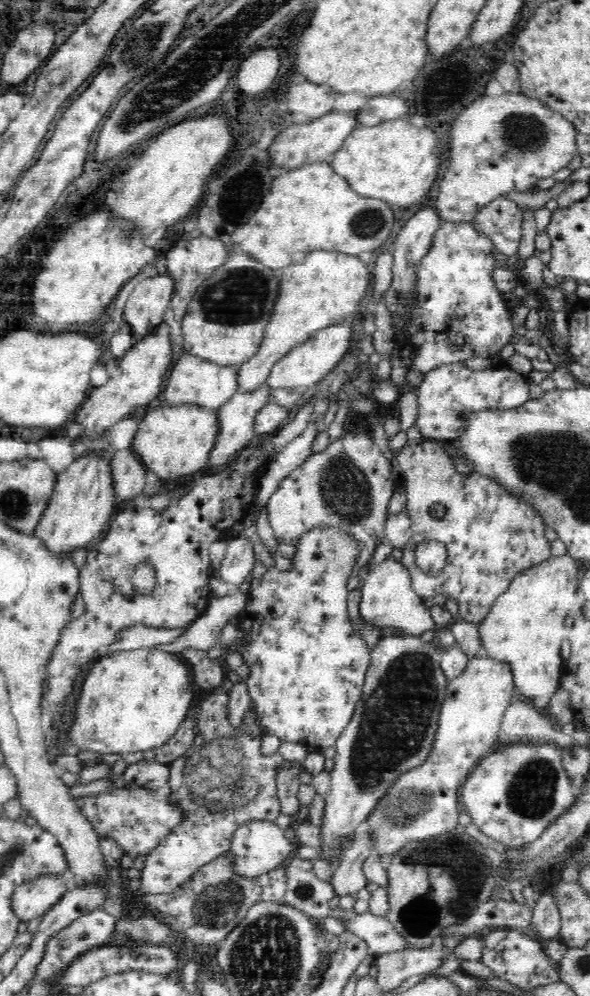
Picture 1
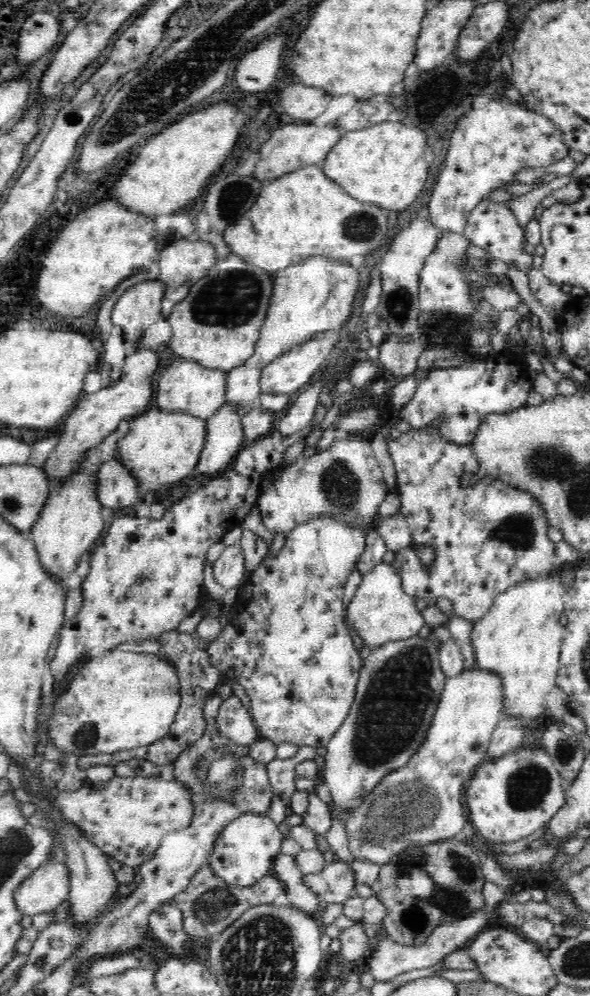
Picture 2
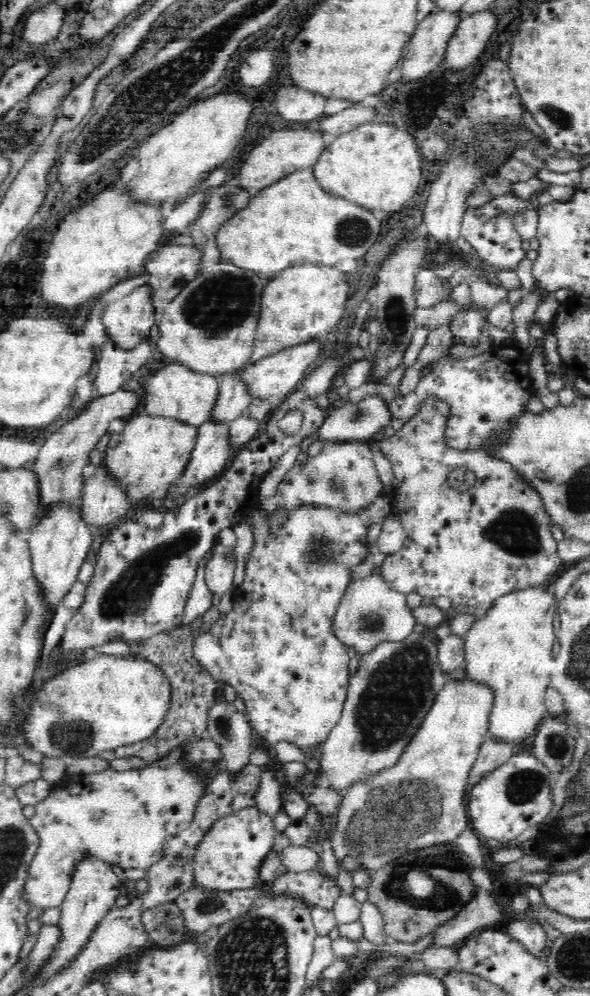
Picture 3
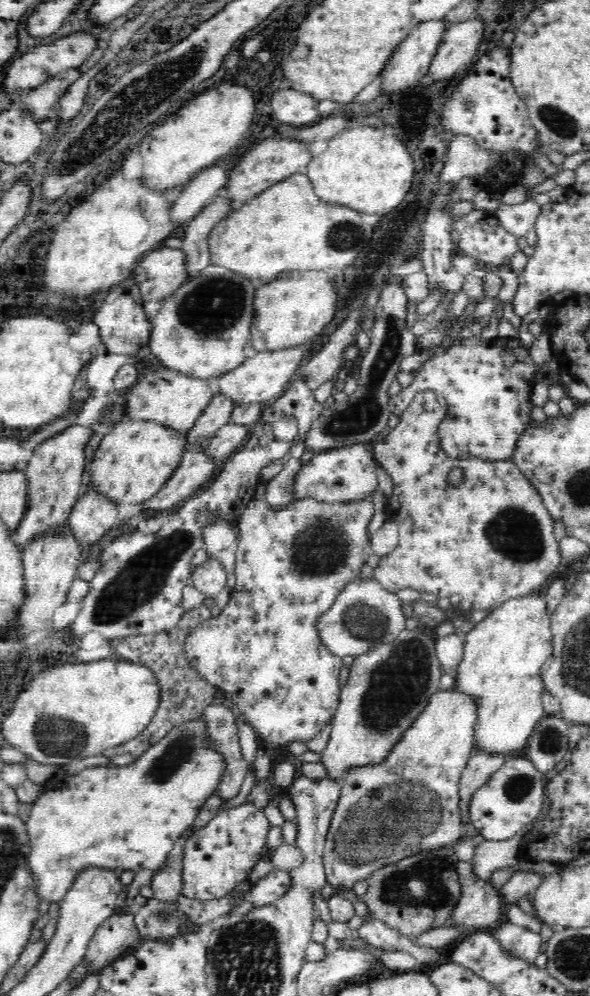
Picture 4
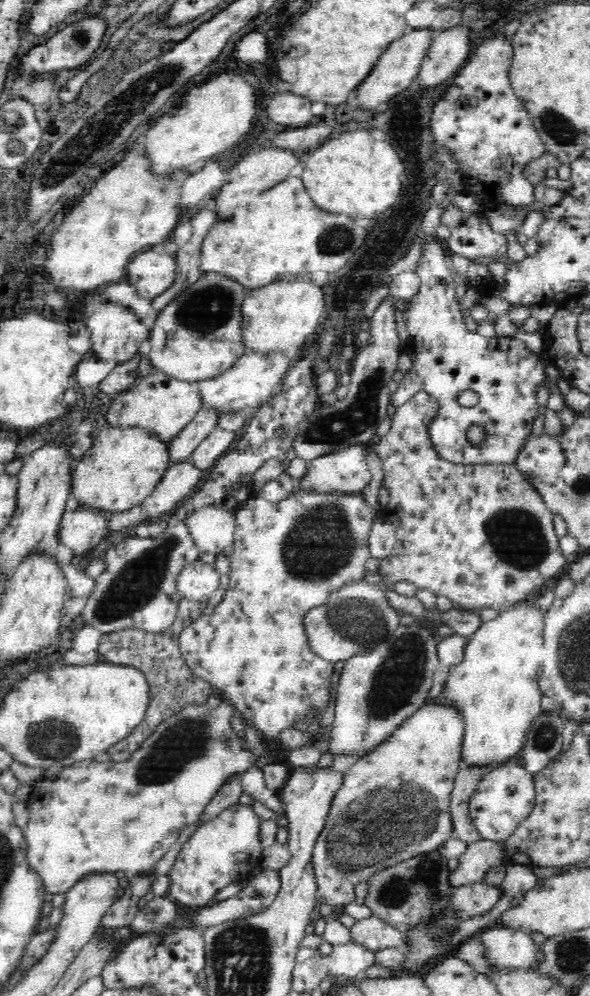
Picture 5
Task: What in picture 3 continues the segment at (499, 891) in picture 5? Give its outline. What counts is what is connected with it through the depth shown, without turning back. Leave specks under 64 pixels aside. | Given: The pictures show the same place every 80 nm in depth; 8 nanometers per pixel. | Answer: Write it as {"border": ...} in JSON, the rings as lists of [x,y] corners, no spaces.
{"border":[[[472,867],[472,882],[476,886],[475,897],[466,908],[452,915],[450,921],[434,928],[428,947],[458,948],[472,934],[491,928],[502,918],[495,897],[496,885],[488,870]]]}

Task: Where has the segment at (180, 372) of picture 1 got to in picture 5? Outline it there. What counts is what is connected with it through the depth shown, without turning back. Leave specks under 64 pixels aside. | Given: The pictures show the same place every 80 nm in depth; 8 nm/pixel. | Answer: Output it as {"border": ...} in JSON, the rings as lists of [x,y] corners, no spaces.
{"border":[[[154,371],[137,380],[127,391],[113,396],[112,404],[104,414],[104,422],[112,428],[143,430],[156,440],[168,444],[194,418],[198,409],[200,401],[195,384],[169,379],[162,372]]]}

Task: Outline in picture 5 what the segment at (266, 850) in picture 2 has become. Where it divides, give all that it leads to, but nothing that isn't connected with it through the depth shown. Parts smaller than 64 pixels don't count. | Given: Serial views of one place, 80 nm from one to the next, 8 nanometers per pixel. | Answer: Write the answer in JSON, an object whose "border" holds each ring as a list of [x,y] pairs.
{"border":[[[239,803],[224,810],[216,819],[200,826],[178,852],[174,865],[165,875],[168,879],[167,895],[189,908],[201,908],[214,902],[213,898],[218,892],[231,882],[243,880],[261,864],[261,839],[260,818],[252,808],[242,806]]]}

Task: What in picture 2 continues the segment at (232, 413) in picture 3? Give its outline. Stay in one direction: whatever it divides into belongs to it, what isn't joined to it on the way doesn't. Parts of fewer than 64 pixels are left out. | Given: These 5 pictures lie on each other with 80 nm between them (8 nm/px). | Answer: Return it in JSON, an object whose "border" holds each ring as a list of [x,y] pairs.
{"border":[[[308,256],[300,264],[292,264],[273,276],[273,291],[260,338],[254,354],[245,364],[228,373],[226,403],[253,409],[262,394],[262,369],[282,353],[309,342],[316,334],[340,330],[350,320],[354,301],[360,288],[360,271],[348,260],[327,256]]]}

